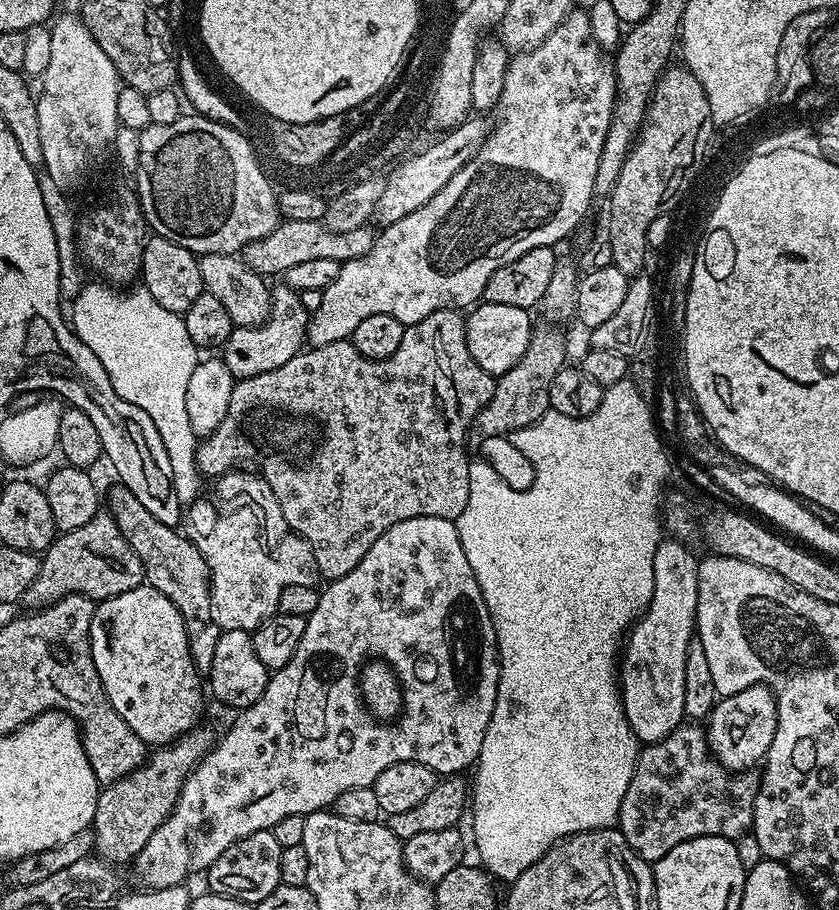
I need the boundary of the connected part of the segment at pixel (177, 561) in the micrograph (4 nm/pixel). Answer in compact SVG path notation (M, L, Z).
M119 482L113 485L106 492L106 511L114 518L118 530L122 530L126 542L130 542L134 554L138 554L146 583L166 594L166 598L170 598L170 602L174 602L182 614L190 658L196 671L206 674L210 670L210 662L214 662L214 650L218 647L222 631L212 620L212 585L206 562L187 535L181 534L173 525L158 522L158 518L154 518L154 514L150 514L150 510L146 510L146 506L142 506L134 494L130 494L126 485Z

